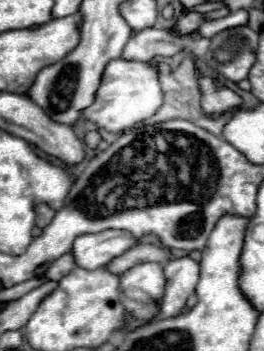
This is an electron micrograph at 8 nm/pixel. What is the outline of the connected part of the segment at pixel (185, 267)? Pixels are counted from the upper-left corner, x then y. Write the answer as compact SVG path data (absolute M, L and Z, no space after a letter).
M190 256L176 258L164 266L164 276L166 276L166 294L162 298L162 308L156 320L180 314L188 296L194 294L194 288L200 278L200 264Z

